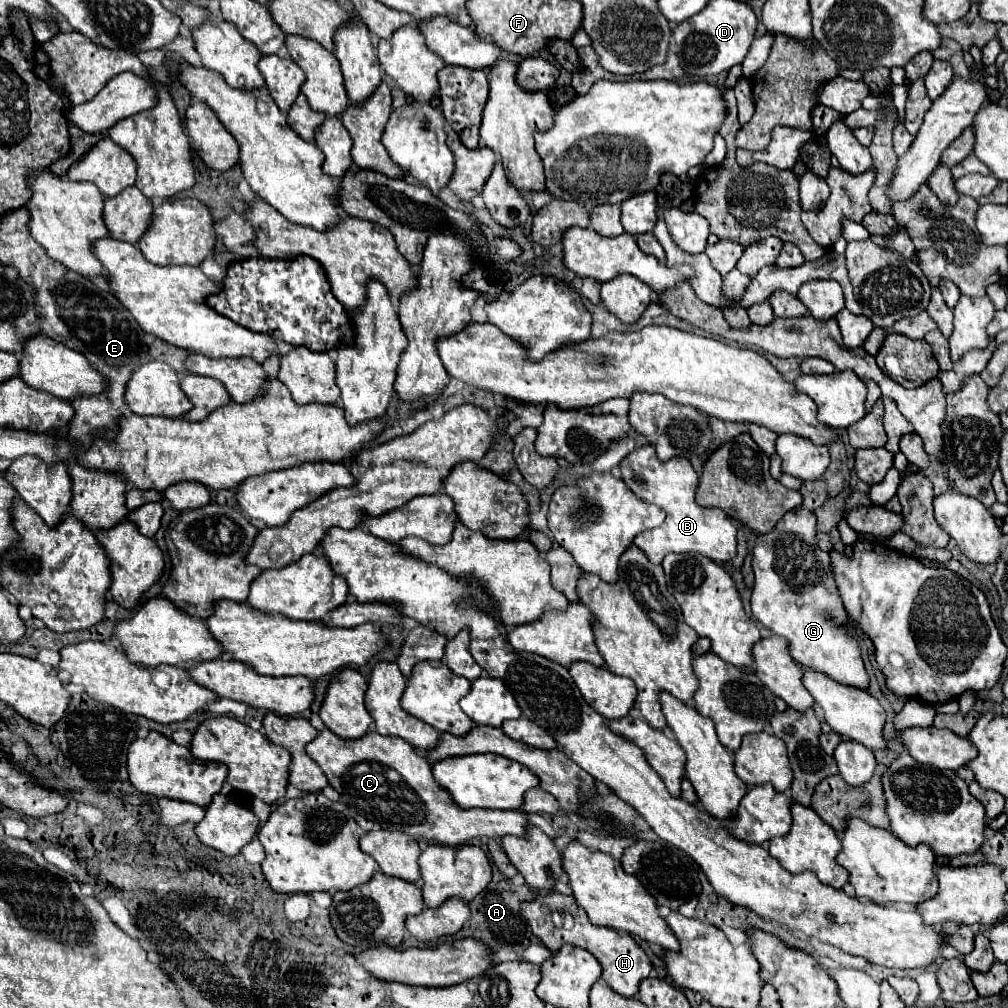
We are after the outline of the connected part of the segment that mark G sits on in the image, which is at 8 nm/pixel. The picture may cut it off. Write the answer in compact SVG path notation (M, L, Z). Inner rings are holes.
M806 508L786 512L776 528L764 536L754 534L754 618L778 636L790 640L792 658L810 670L818 670L832 680L868 690L870 678L866 674L860 646L848 634L848 614L834 582L830 554L816 546L816 516ZM790 574L790 586L788 576Z

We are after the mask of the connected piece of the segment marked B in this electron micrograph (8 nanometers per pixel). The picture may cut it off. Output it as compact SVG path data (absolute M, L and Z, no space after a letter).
M646 444L632 450L620 462L620 468L622 480L640 500L666 510L666 520L662 526L642 532L634 538L634 544L646 554L652 564L662 564L664 556L670 552L698 552L714 562L730 562L736 556L736 524L722 510L710 510L696 504L694 496L698 486L698 474L686 458L672 458L668 462L660 462L656 458L656 450Z

